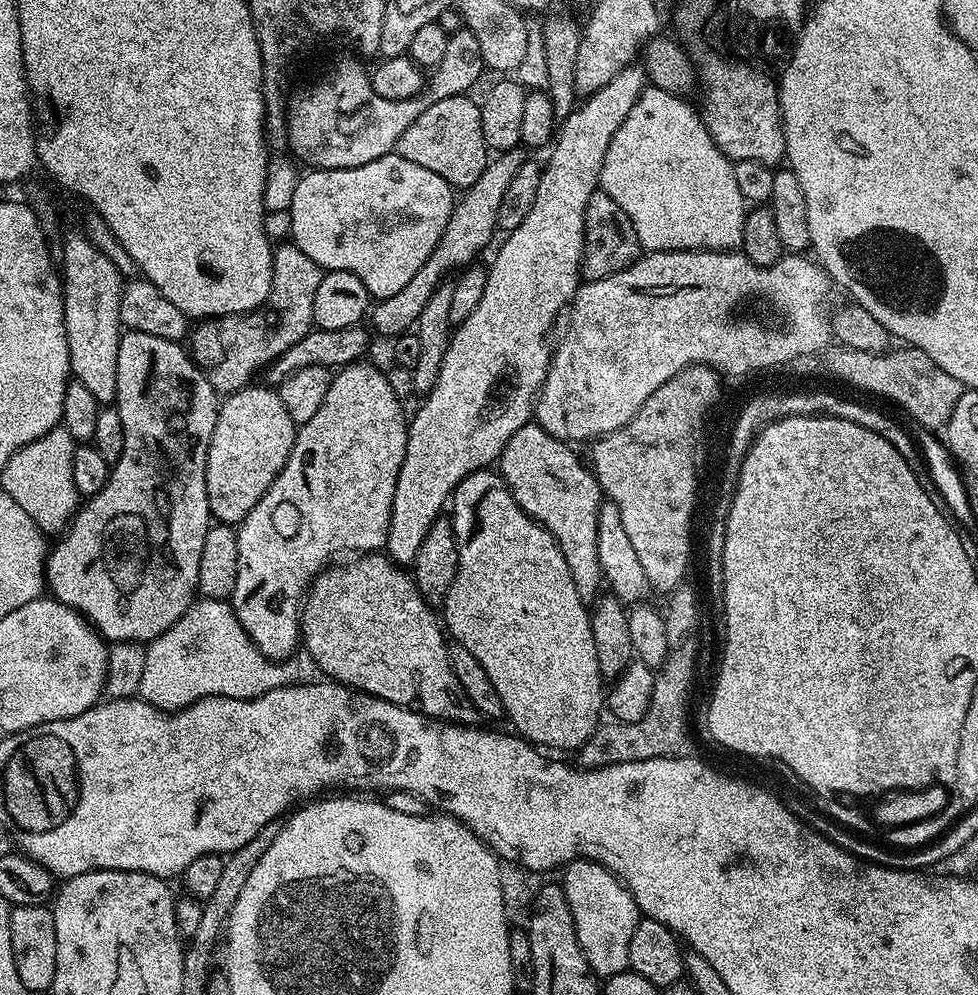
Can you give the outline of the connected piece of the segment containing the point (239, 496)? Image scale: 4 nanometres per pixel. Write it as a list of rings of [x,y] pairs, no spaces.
[[[249,386],[223,397],[218,410],[218,422],[214,422],[214,434],[210,438],[210,450],[206,454],[206,498],[212,511],[212,516],[221,524],[239,526],[258,506],[262,494],[278,478],[286,458],[296,441],[298,426],[286,414],[286,406],[282,406],[279,391],[271,387],[256,388]]]

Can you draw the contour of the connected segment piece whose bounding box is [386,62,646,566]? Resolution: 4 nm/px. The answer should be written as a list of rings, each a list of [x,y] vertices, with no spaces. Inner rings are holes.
[[[633,62],[618,74],[614,74],[614,78],[610,78],[610,82],[606,82],[606,86],[602,86],[602,90],[598,90],[593,96],[581,99],[576,104],[575,111],[570,113],[559,125],[558,131],[554,136],[554,143],[547,153],[547,155],[549,154],[548,164],[546,160],[540,174],[538,194],[534,198],[534,206],[530,206],[530,214],[526,214],[526,219],[522,222],[522,226],[518,226],[514,231],[507,233],[505,240],[508,241],[497,250],[492,264],[489,263],[487,265],[486,290],[482,290],[482,298],[479,300],[477,308],[474,309],[474,314],[470,314],[470,318],[466,318],[466,322],[462,322],[451,333],[448,349],[446,350],[446,358],[442,358],[442,370],[438,370],[436,385],[432,387],[431,392],[421,399],[424,401],[421,402],[420,409],[416,412],[416,417],[411,417],[408,420],[406,454],[402,458],[402,466],[400,467],[398,482],[394,490],[394,502],[392,503],[392,513],[390,514],[390,530],[388,531],[388,542],[386,545],[387,555],[395,563],[401,566],[411,565],[413,558],[418,554],[418,546],[422,546],[422,540],[426,538],[426,530],[430,530],[432,523],[441,519],[443,512],[440,511],[443,508],[445,511],[452,493],[456,491],[456,485],[461,484],[471,472],[479,472],[495,465],[500,459],[506,442],[510,442],[510,438],[514,438],[514,434],[518,434],[518,430],[522,430],[522,426],[533,419],[536,397],[540,395],[540,387],[544,385],[544,379],[548,373],[548,367],[552,361],[554,351],[553,345],[551,343],[548,345],[548,335],[551,334],[552,327],[555,326],[556,319],[560,316],[560,311],[562,311],[562,316],[562,313],[571,305],[572,300],[576,297],[576,292],[582,283],[584,211],[590,202],[590,198],[598,190],[600,171],[602,170],[602,162],[606,158],[606,150],[610,146],[618,126],[622,126],[626,122],[630,110],[638,102],[638,98],[643,94],[645,87],[646,73],[639,63]]]

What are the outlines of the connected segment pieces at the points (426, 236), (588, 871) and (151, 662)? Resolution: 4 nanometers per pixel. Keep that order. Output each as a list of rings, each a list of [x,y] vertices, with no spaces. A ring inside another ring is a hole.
[[[389,154],[382,158],[374,158],[374,162],[366,162],[366,166],[354,166],[353,168],[317,168],[308,170],[308,173],[301,175],[294,186],[293,201],[286,211],[286,218],[292,223],[291,243],[296,245],[306,258],[310,258],[321,270],[329,272],[349,272],[354,274],[366,286],[369,297],[377,301],[384,301],[396,294],[398,290],[406,286],[410,278],[421,270],[423,263],[430,258],[435,248],[439,246],[443,231],[446,230],[448,219],[451,217],[454,205],[454,189],[446,182],[446,178],[441,178],[434,174],[434,170],[426,170],[423,166],[417,166],[414,162],[406,162],[406,158],[395,154]]]
[[[577,858],[563,865],[563,872],[562,887],[586,962],[600,978],[629,971],[630,938],[634,938],[634,930],[642,919],[640,907],[634,902],[630,890],[614,873],[606,870],[606,866],[593,860]]]
[[[197,599],[144,652],[145,666],[138,696],[164,712],[189,708],[207,696],[258,698],[297,679],[292,662],[273,662],[256,649],[228,600]]]

